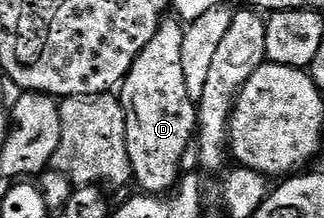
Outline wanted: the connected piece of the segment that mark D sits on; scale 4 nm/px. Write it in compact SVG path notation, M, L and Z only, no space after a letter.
M177 17L162 19L160 28L148 48L136 56L126 79L120 83L120 101L126 113L126 143L133 181L143 195L166 196L179 185L183 177L182 161L186 149L191 149L198 129L198 108L188 98L184 82L181 48L185 36L183 23Z

